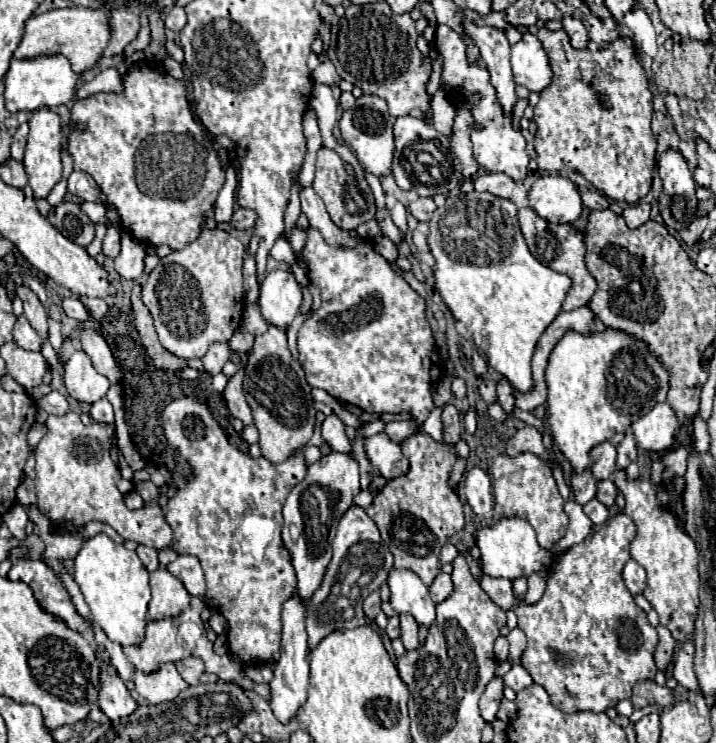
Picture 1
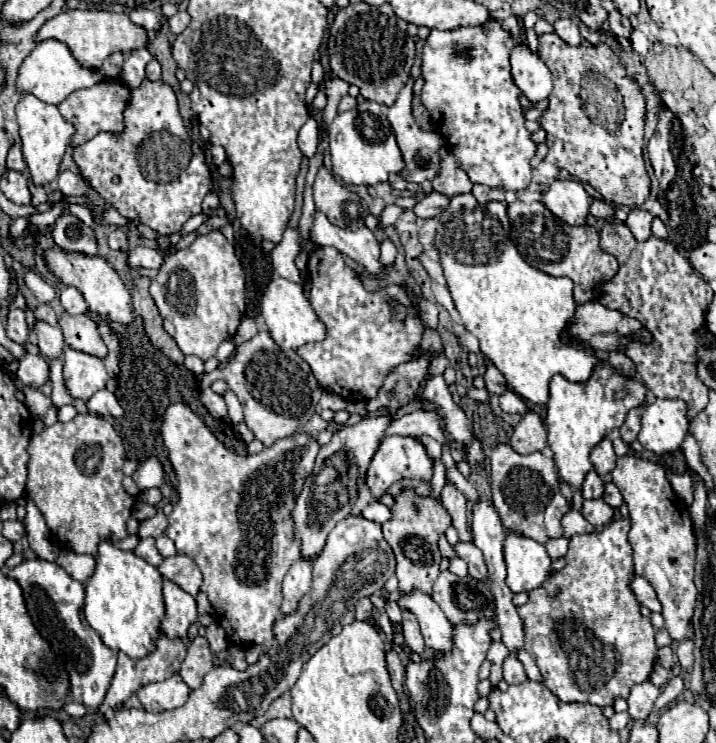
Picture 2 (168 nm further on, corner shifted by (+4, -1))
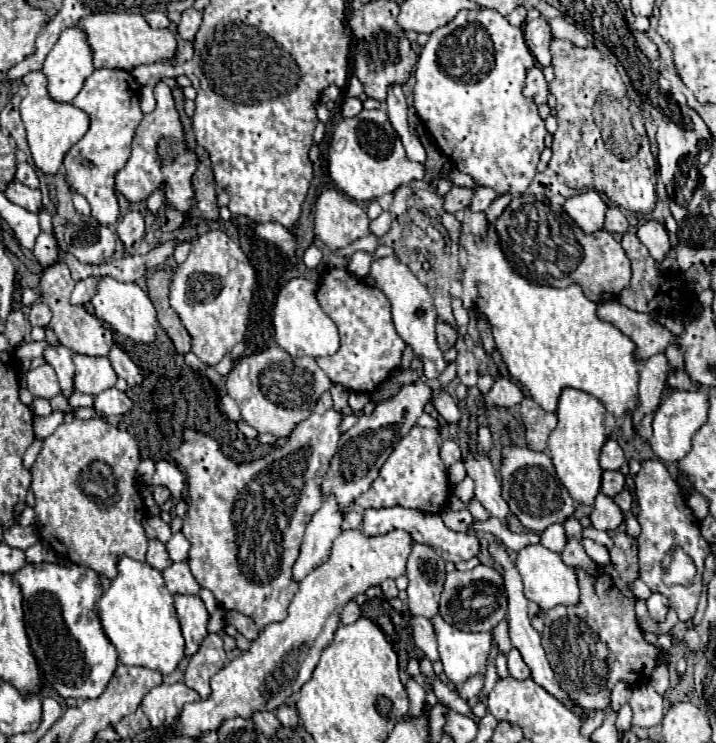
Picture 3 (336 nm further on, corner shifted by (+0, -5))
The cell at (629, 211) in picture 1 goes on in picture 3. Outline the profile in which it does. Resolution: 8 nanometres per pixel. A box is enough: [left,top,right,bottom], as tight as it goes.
[638,221,670,263]

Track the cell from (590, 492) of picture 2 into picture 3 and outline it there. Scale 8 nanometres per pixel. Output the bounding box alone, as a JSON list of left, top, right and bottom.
[602,471,624,497]

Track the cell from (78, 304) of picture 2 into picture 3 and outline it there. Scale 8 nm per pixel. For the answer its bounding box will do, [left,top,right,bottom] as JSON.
[72,277,100,305]

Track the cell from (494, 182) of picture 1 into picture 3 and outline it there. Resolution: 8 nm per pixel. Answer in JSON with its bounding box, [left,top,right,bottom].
[470,187,498,211]

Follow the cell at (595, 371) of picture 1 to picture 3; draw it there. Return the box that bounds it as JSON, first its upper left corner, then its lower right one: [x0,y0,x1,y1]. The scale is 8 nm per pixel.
[550,389,618,505]

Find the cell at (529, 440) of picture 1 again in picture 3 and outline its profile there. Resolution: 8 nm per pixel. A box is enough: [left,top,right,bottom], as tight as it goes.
[520,397,556,451]

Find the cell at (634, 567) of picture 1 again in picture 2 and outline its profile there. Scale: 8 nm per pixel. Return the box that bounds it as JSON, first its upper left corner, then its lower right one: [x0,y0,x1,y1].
[630,575,660,613]

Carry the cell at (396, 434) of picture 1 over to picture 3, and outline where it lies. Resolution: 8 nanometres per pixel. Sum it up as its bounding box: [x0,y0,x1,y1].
[440,441,462,467]

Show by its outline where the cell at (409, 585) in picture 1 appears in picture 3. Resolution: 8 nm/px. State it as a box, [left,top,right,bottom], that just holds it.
[432,615,492,685]

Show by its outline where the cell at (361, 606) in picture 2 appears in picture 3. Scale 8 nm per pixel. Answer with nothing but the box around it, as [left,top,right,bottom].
[340,601,362,625]

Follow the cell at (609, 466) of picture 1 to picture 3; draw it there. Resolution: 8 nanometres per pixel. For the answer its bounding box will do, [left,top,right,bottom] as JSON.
[600,439,626,471]

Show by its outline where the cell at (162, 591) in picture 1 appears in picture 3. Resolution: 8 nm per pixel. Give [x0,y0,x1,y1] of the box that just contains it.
[174,595,208,655]

